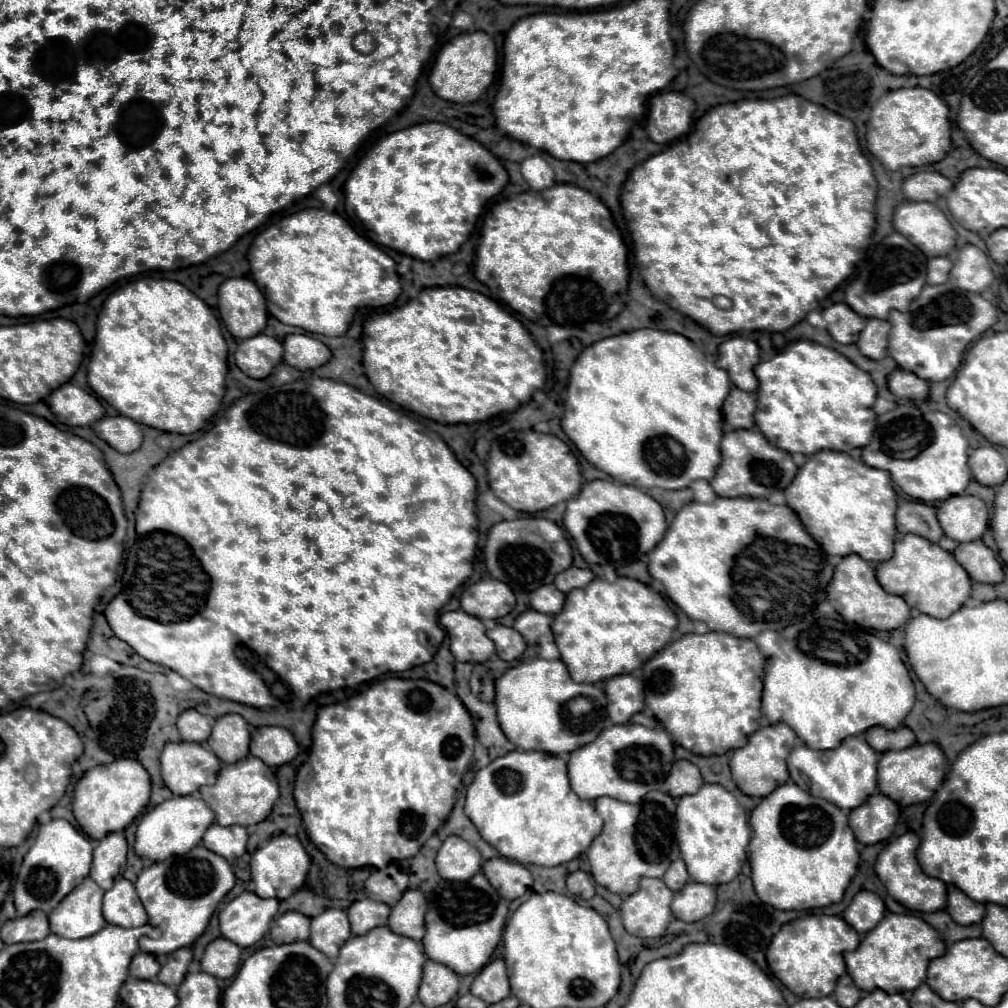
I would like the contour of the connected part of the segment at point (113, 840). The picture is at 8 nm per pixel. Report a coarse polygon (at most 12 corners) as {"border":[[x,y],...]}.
{"border":[[110,833],[94,849],[90,877],[110,889],[124,873],[128,843]]}

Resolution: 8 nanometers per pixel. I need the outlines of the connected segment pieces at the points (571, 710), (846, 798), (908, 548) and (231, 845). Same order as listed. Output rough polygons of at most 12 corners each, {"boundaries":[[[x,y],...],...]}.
{"boundaries":[[[562,661],[496,679],[504,735],[524,751],[596,739],[606,695]],[[864,737],[832,751],[794,747],[794,783],[840,809],[876,793],[878,753]],[[912,533],[878,565],[886,593],[936,619],[970,597],[952,553]],[[214,823],[202,845],[228,863],[244,855],[248,833]]]}

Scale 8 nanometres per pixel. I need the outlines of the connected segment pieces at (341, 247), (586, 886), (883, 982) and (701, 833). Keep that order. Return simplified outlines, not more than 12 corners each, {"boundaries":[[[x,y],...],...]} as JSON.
{"boundaries":[[[304,209],[248,253],[268,313],[344,335],[400,295],[396,263]],[[584,871],[568,875],[568,891],[592,899],[596,883]],[[888,913],[844,953],[856,987],[914,991],[946,951],[914,915]],[[722,785],[678,801],[678,847],[692,881],[740,873],[750,827]]]}

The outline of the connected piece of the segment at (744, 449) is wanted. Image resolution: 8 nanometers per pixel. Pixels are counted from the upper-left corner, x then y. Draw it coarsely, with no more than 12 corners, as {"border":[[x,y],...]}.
{"border":[[760,431],[720,441],[710,481],[720,497],[762,497],[796,475],[790,453]]}

